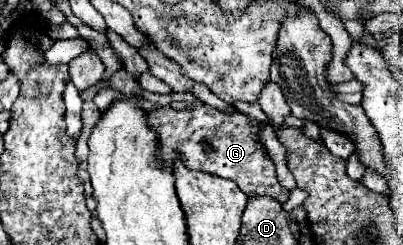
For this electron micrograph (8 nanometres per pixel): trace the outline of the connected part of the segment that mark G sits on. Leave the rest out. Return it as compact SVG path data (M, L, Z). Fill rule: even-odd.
M192 103L186 109L156 105L146 117L148 125L158 133L160 161L164 167L172 167L174 161L180 159L192 171L206 171L224 179L232 179L248 197L268 195L278 203L288 199L290 191L278 183L274 163L260 143L260 121L250 119L240 111L226 113L204 103ZM204 143L212 147L212 153L206 153Z

